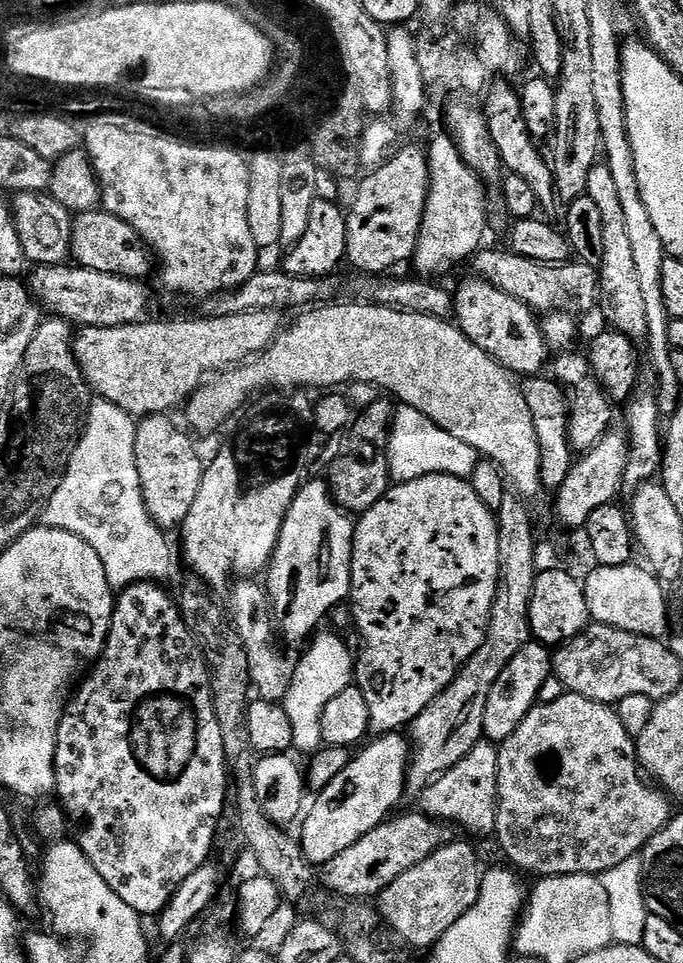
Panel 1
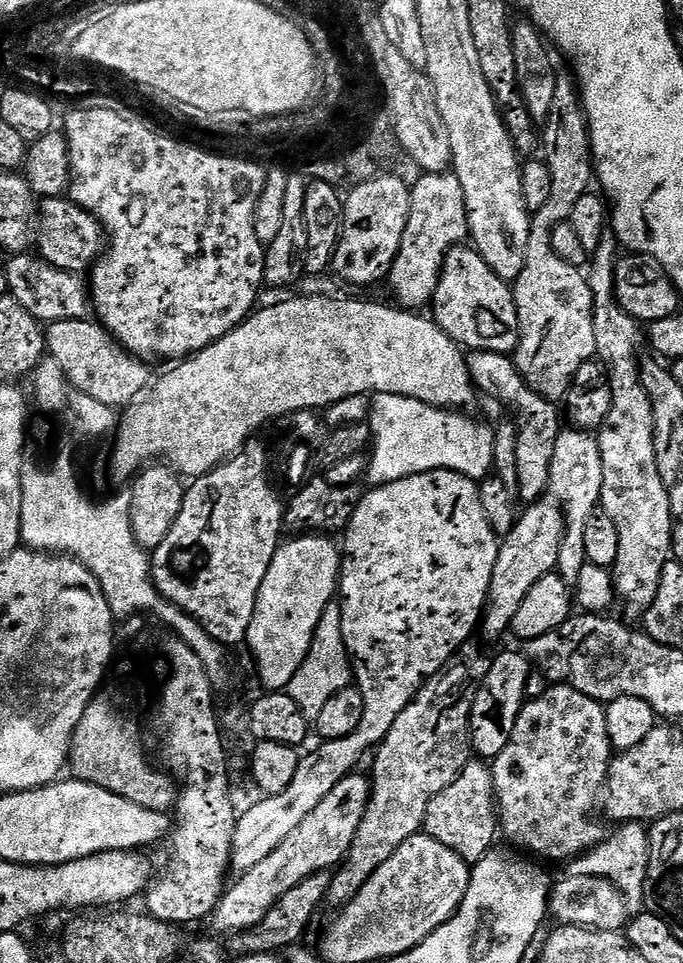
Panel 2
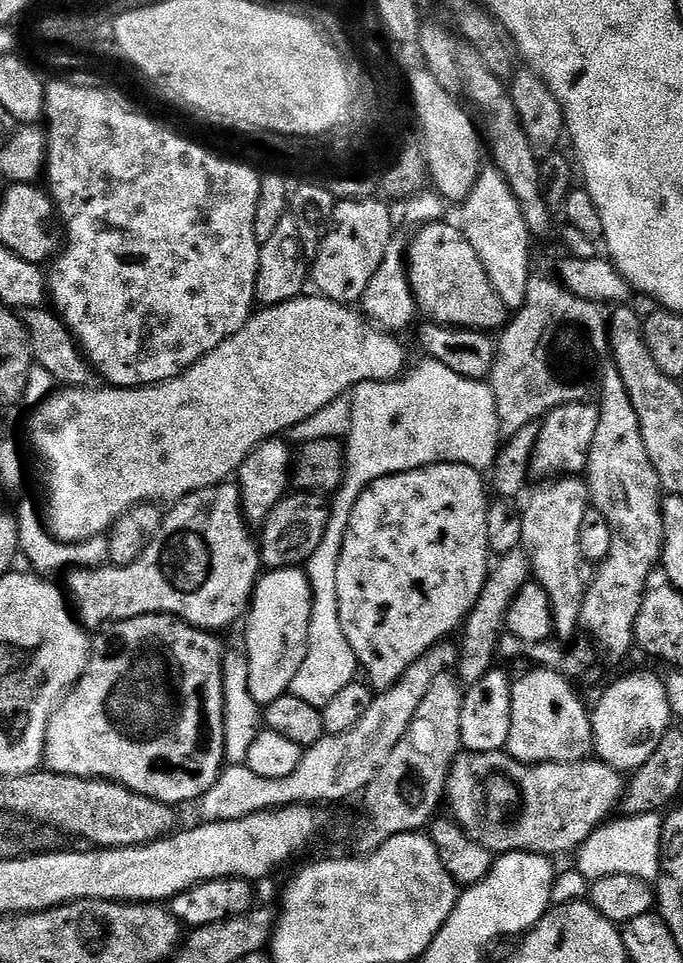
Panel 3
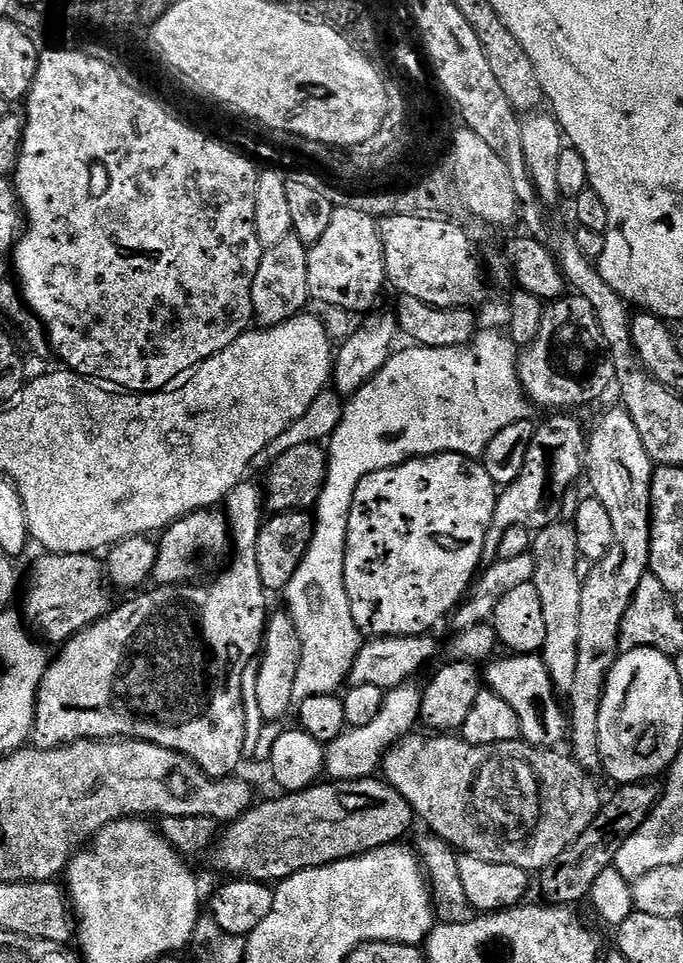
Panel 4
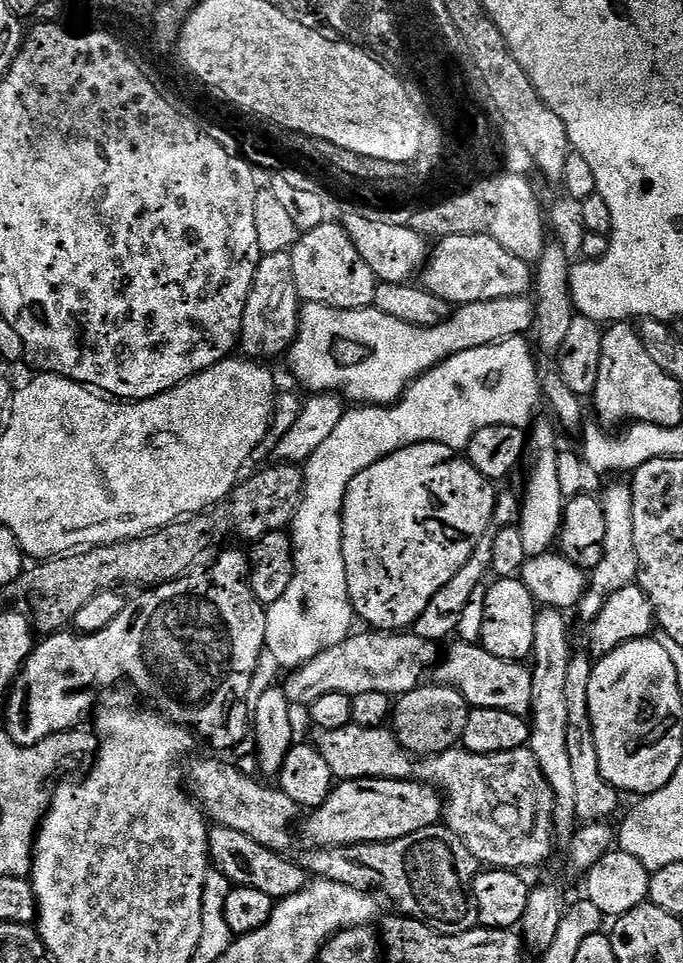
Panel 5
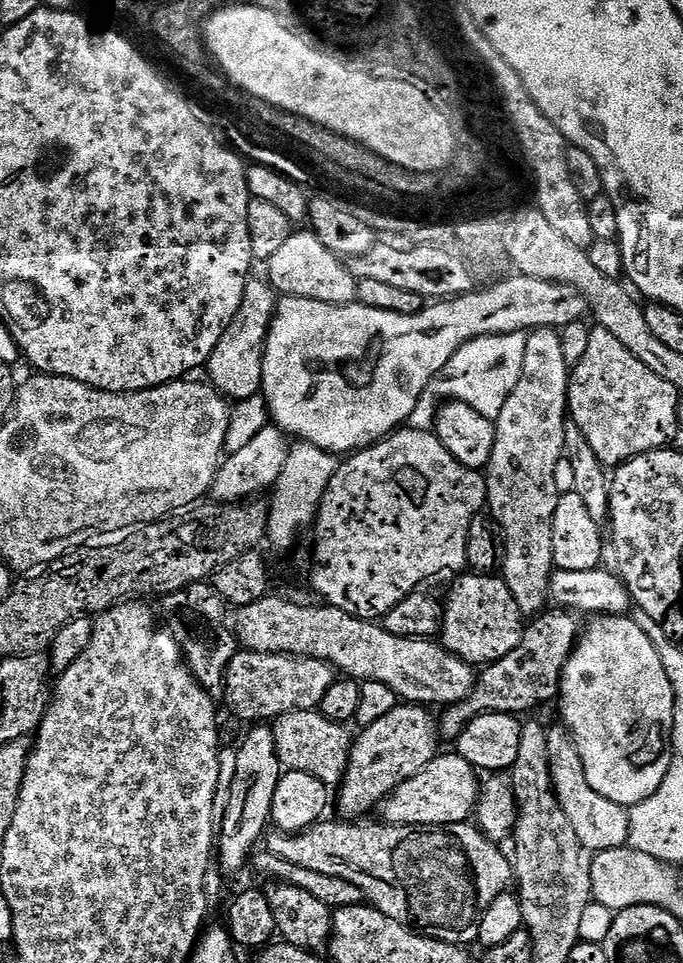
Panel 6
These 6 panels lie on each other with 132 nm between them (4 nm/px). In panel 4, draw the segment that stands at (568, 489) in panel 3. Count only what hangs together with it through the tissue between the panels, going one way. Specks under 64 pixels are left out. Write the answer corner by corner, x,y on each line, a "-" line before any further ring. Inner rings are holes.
557,522
539,529
532,537
530,549
534,562
534,572
531,583
538,590
538,598
542,598
542,618
546,622
546,638
542,649
542,659
552,677
552,683
558,680
574,680
574,670
578,663
578,642
580,622
580,586
575,573
575,562
578,557
576,551
576,533
567,523

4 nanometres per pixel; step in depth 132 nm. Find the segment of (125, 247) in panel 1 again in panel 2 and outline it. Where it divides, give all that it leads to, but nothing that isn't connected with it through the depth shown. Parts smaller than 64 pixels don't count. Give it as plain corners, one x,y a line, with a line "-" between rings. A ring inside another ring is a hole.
63,195
41,199
38,204
38,227
34,233
34,248
40,259
58,270
84,274
100,259
106,247
104,228
82,206

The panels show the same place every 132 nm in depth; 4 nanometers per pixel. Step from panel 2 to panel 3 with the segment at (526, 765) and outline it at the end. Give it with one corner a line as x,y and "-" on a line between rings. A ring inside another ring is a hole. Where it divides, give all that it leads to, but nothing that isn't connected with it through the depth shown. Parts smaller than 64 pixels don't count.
535,667
521,680
512,685
512,713
510,714
510,738
506,749
508,755
523,764
574,764
593,755
592,718
589,705
580,701
572,689
573,681
562,672
549,668

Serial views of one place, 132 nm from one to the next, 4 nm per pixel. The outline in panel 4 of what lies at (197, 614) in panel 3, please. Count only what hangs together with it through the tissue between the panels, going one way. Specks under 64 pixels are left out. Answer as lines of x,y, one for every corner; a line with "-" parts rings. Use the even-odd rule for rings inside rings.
219,511
189,512
165,528
159,537
155,583
160,586
192,586
207,581
221,567
220,559
224,560
226,556
224,547
227,549
229,544
229,532
-
40,554
28,572
28,581
23,581
24,614
49,645
63,645
64,641
104,619
110,611
105,577
101,561
92,554

